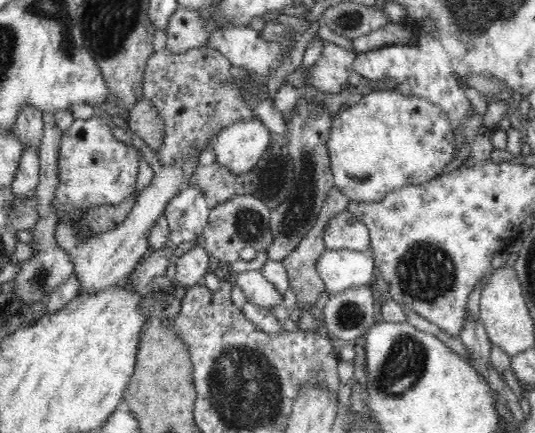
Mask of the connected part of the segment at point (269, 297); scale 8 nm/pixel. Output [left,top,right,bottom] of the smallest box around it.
[235,270,283,307]

